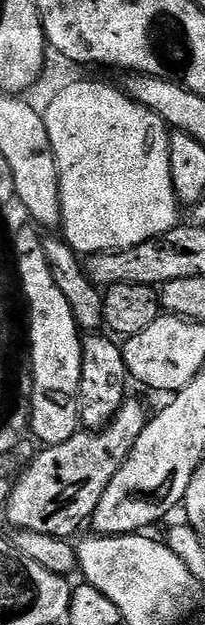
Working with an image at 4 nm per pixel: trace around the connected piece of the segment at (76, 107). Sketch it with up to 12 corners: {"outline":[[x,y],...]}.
{"outline":[[103,81],[43,113],[61,233],[113,253],[180,224],[169,126]]}

